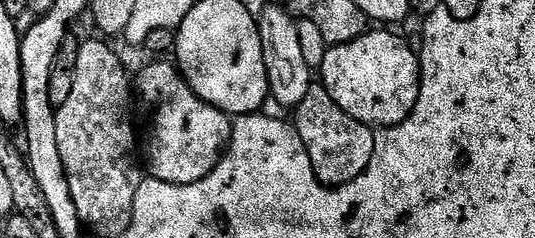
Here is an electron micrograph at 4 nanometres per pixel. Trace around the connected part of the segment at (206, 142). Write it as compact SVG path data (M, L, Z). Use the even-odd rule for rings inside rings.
M173 62L170 63L150 63L142 72L139 73L138 79L136 75L136 95L142 98L142 115L146 118L146 135L144 131L144 139L150 142L150 171L149 174L153 178L159 179L160 181L168 181L169 183L175 183L176 185L188 185L189 183L195 183L200 181L204 177L208 177L208 173L212 173L212 169L218 162L221 161L222 156L230 142L230 129L232 126L231 116L227 115L226 112L216 109L211 103L205 103L200 96L192 90L186 84L186 79L182 76L181 70Z

